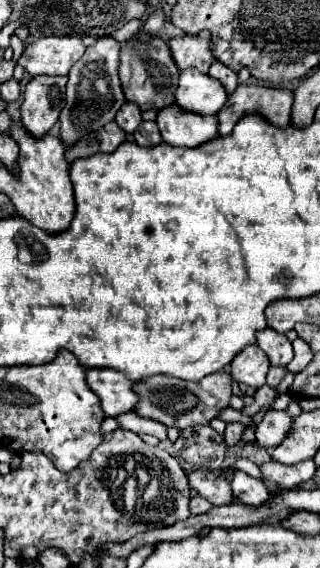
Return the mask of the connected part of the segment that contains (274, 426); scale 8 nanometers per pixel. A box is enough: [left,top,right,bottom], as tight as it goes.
[256,410,294,450]

